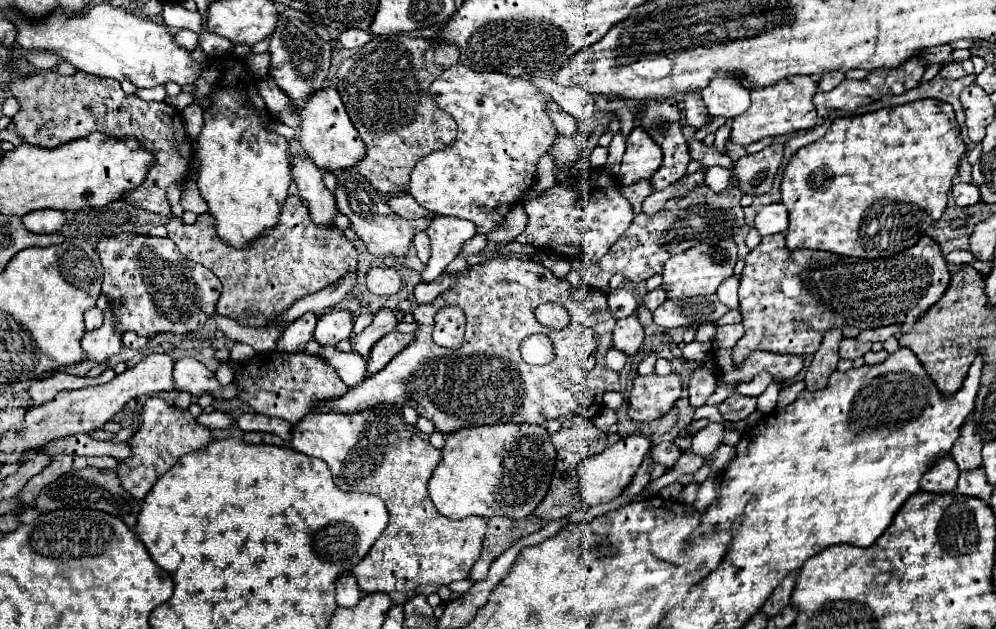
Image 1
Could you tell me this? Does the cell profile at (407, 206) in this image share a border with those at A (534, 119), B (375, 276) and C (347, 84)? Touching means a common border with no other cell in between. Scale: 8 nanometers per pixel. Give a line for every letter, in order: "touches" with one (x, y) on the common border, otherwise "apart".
A: touches (421, 205)
B: apart
C: touches (395, 195)

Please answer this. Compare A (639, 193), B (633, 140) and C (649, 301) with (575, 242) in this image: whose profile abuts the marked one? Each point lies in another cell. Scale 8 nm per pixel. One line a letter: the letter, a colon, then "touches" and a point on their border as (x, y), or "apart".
A: touches (627, 200)
B: touches (617, 179)
C: apart

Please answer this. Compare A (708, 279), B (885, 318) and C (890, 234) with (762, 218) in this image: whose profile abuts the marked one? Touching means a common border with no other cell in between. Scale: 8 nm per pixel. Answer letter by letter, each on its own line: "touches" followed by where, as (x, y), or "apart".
A: apart
B: touches (774, 234)
C: touches (787, 215)

